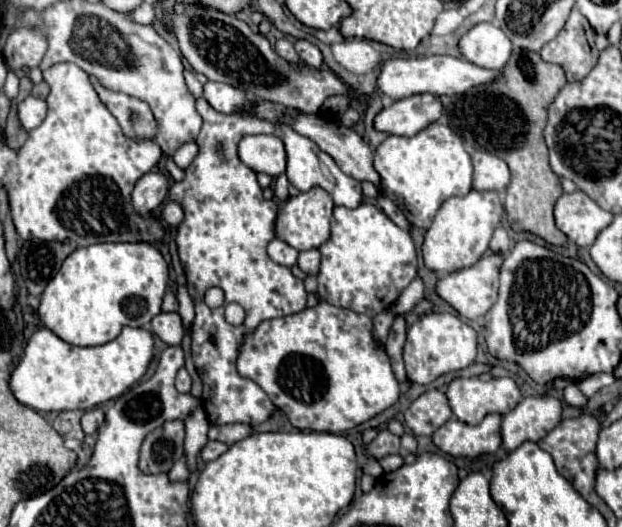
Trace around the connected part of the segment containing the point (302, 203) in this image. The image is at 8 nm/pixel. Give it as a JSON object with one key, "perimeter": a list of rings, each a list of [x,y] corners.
{"perimeter":[[[311,188],[307,192],[301,192],[293,198],[289,198],[279,214],[277,214],[277,224],[275,224],[275,236],[287,242],[289,246],[301,250],[311,250],[319,248],[323,242],[329,240],[329,220],[333,212],[333,200],[323,188]]]}

